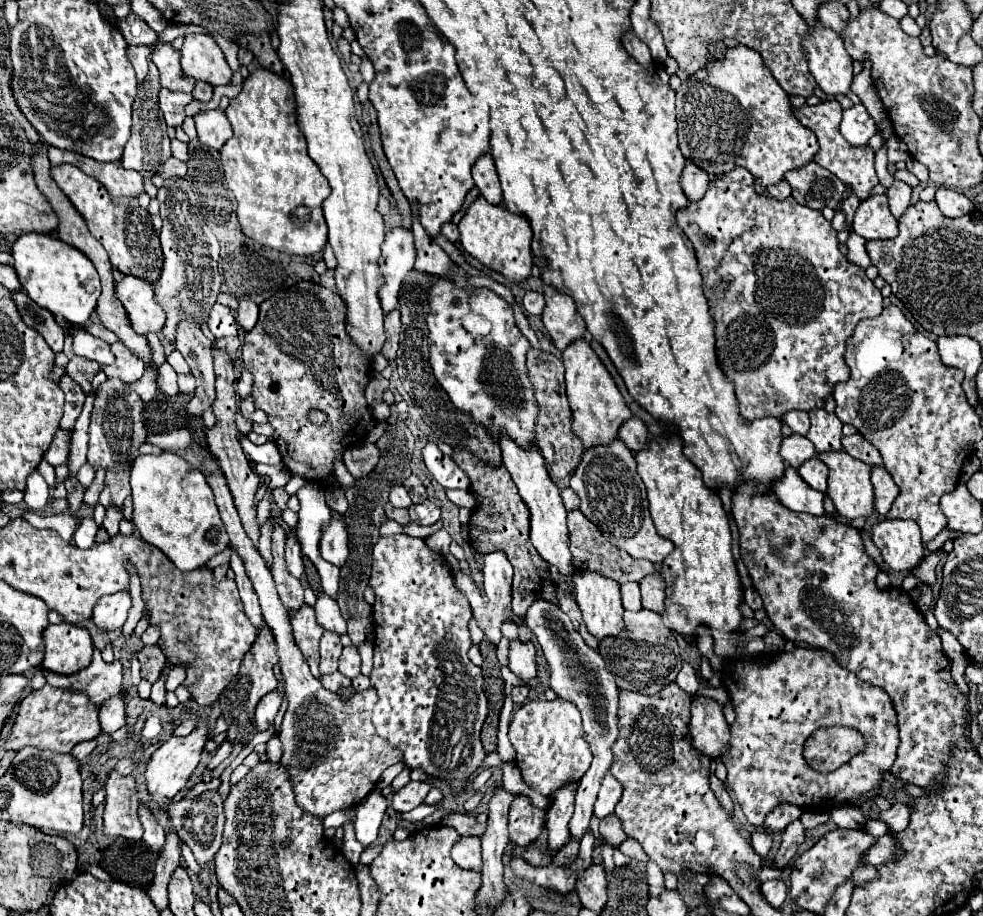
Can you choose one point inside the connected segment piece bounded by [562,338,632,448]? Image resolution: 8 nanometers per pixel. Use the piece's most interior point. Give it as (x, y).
(598, 409)

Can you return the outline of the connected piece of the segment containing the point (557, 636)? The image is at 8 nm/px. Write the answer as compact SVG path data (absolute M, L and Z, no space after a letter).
M538 598L528 608L524 620L526 620L528 628L536 634L536 638L538 638L542 650L544 650L544 656L548 660L550 688L562 700L570 700L582 712L586 742L590 744L590 750L592 750L592 756L594 756L590 768L580 778L580 786L578 786L578 792L576 792L574 816L568 824L572 838L580 840L582 834L586 832L586 828L590 826L598 786L600 786L602 778L608 774L608 770L612 766L612 760L614 760L612 744L618 738L618 718L616 718L618 706L616 704L618 704L618 692L620 690L614 682L614 676L606 670L606 664L604 664L602 656L584 642L584 638L578 634L578 630L574 630L568 614L558 604L552 604L552 602L546 602L546 600Z

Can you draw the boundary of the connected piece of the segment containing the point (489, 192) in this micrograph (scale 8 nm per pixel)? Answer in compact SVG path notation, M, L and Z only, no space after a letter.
M484 154L474 162L474 184L478 186L480 194L490 202L490 204L500 204L502 202L502 188L498 182L498 172L494 166L494 160L490 154Z

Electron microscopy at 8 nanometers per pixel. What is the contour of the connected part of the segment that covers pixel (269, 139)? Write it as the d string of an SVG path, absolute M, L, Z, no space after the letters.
M256 70L244 80L242 92L230 100L226 116L234 136L222 146L224 178L234 192L242 232L262 246L284 254L312 256L326 246L322 202L330 194L328 180L306 154L306 138L294 118L294 88L270 70Z

